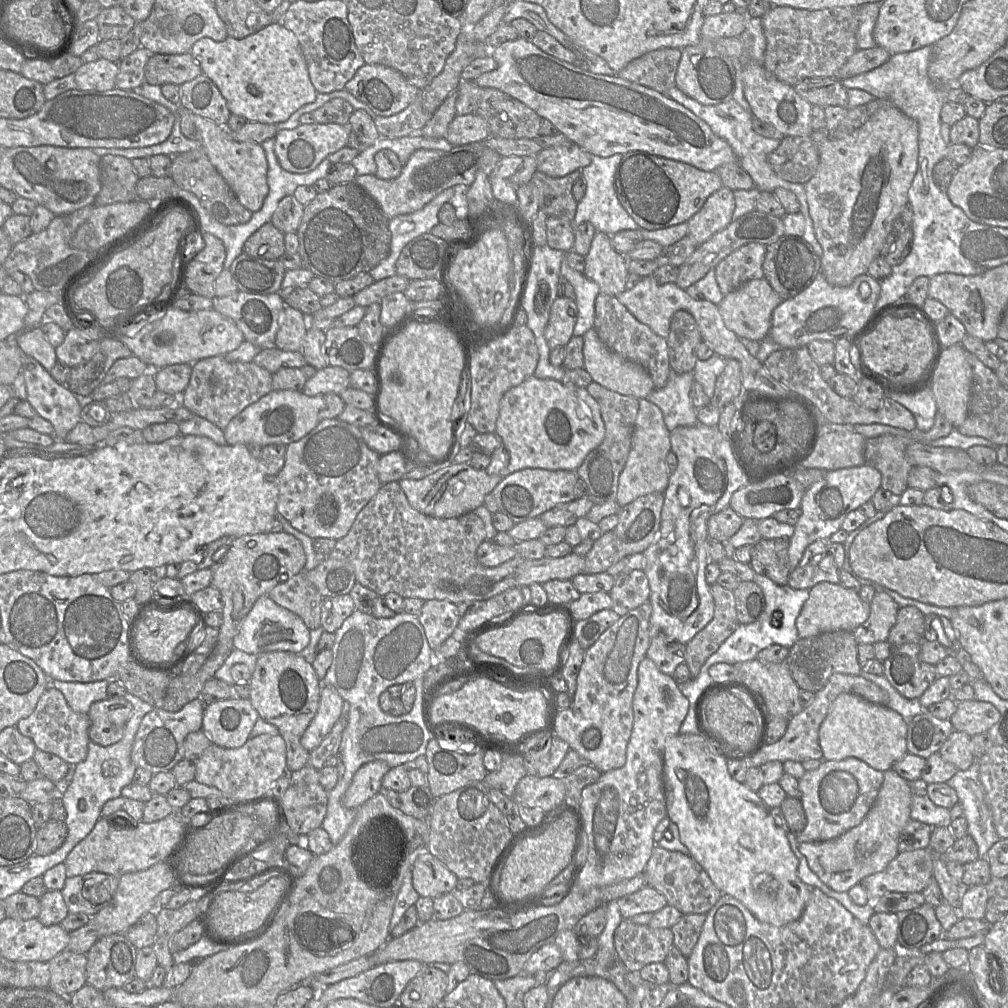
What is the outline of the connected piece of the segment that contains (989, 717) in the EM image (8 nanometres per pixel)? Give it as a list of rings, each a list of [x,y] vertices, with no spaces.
[[[965,700],[957,702],[957,709],[949,720],[956,731],[971,737],[988,732],[1001,716],[998,709],[990,702]]]

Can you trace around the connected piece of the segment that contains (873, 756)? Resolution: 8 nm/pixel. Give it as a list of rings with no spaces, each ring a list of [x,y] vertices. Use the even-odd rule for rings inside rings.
[[[842,693],[831,704],[819,729],[822,759],[838,761],[855,757],[885,772],[908,753],[907,727],[903,717],[891,708],[873,704],[856,694]]]

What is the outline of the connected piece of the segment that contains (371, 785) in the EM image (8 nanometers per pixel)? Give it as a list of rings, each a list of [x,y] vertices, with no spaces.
[[[376,760],[363,764],[354,774],[345,791],[342,804],[346,808],[359,808],[382,788],[382,778],[390,767],[384,761]]]

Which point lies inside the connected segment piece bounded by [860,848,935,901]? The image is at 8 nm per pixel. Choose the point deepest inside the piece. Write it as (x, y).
(909, 872)

